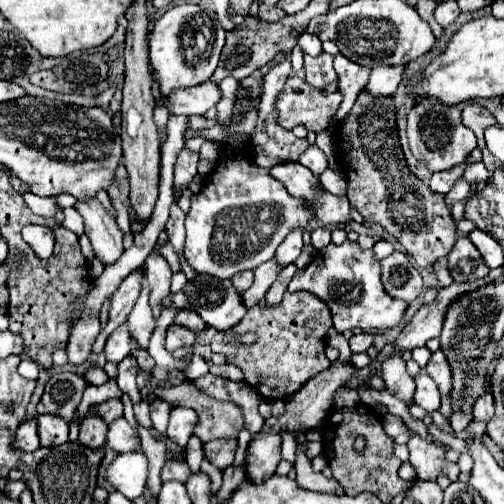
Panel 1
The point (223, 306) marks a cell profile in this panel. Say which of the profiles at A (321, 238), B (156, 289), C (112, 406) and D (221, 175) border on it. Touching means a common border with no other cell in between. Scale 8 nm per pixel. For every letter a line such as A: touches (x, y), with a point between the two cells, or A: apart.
A: apart
B: touches (161, 299)
C: apart
D: touches (214, 276)

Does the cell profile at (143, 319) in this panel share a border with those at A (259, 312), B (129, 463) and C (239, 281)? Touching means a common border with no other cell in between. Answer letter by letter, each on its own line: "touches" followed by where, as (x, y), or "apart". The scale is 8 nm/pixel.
A: apart
B: apart
C: apart

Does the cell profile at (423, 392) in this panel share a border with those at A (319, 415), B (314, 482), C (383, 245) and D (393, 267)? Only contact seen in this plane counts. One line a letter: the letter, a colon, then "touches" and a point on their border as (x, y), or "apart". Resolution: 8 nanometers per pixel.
A: apart
B: apart
C: apart
D: apart

